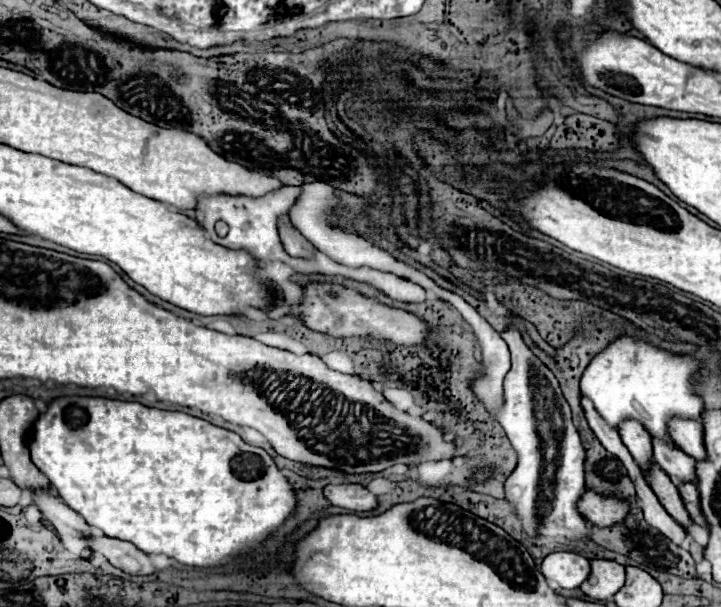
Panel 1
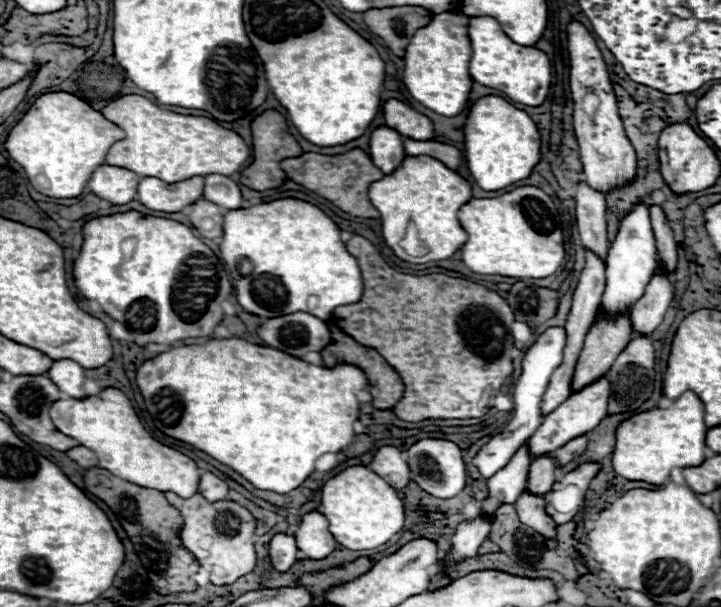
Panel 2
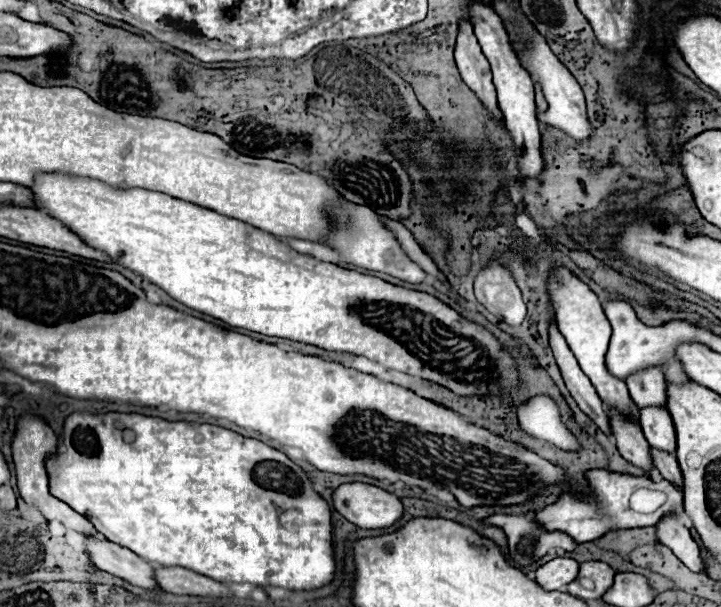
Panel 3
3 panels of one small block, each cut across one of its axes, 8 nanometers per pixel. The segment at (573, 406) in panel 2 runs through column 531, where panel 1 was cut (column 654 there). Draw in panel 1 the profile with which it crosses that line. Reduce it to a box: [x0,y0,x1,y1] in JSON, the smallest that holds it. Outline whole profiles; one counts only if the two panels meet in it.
[652,438,698,484]

